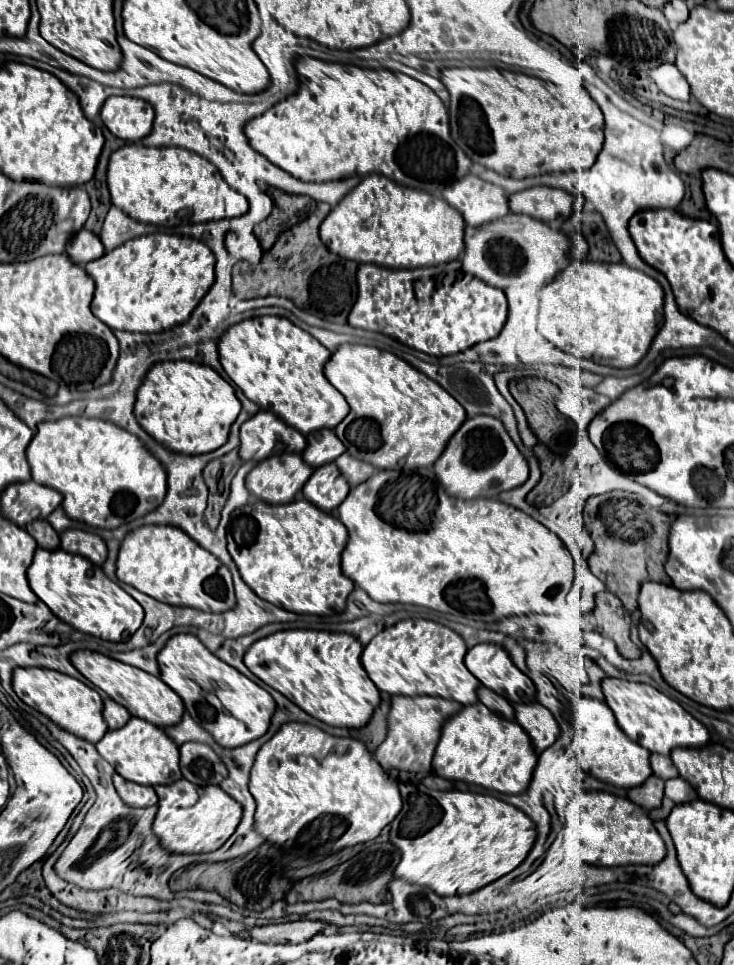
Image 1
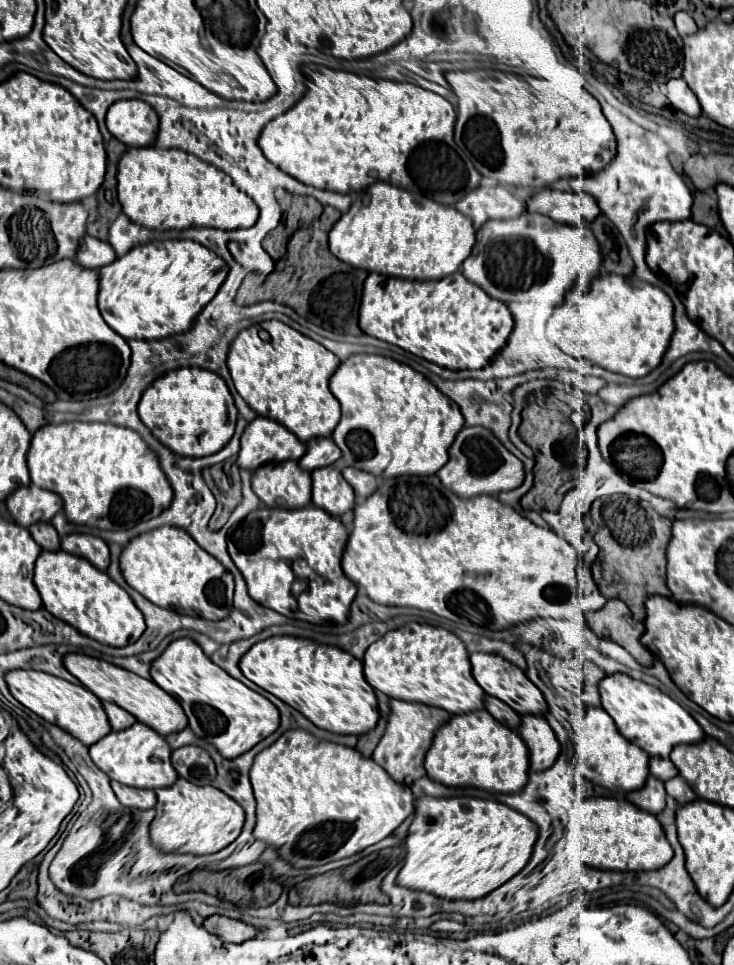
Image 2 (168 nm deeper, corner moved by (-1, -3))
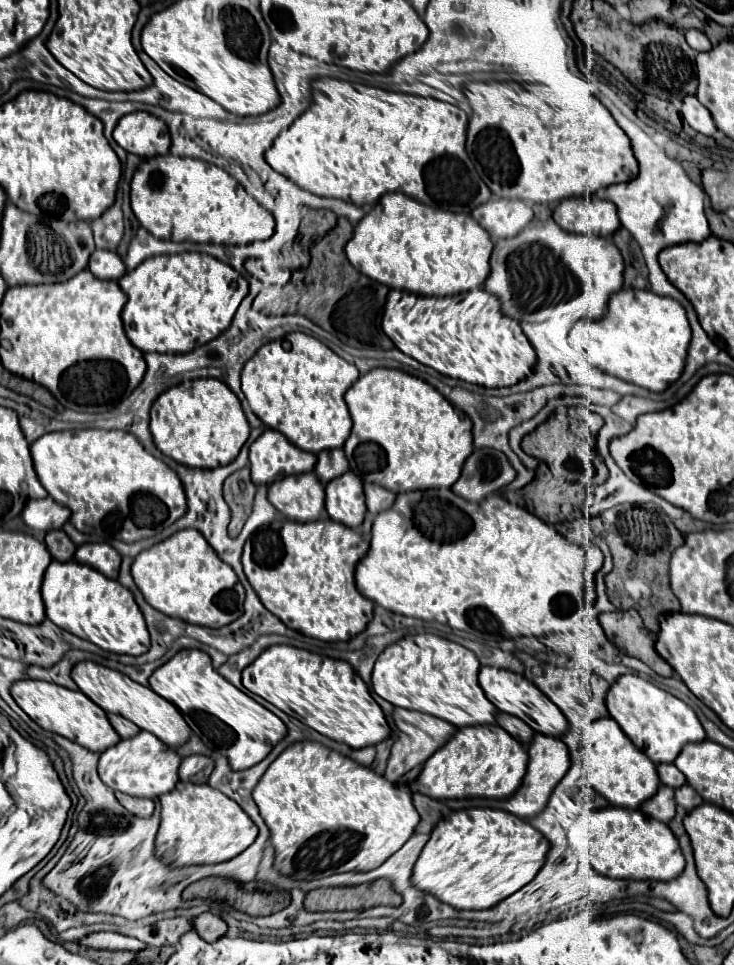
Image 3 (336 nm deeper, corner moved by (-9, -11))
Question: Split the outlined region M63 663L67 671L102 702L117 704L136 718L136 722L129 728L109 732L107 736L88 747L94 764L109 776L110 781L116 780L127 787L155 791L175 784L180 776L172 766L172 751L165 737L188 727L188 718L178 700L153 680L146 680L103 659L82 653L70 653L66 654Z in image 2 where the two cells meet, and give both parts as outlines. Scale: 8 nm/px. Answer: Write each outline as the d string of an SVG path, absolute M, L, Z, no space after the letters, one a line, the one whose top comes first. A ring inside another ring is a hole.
M82 653L66 654L63 663L67 671L78 678L82 686L93 692L102 702L117 704L132 714L136 721L156 730L161 736L166 737L188 727L188 718L178 700L155 684L153 680L146 680L126 668L120 668L116 664L110 664L103 659L92 658Z
M139 721L125 730L109 732L88 747L88 750L91 760L109 776L110 781L116 780L127 787L155 791L158 788L168 788L180 777L172 766L172 751L165 737Z

